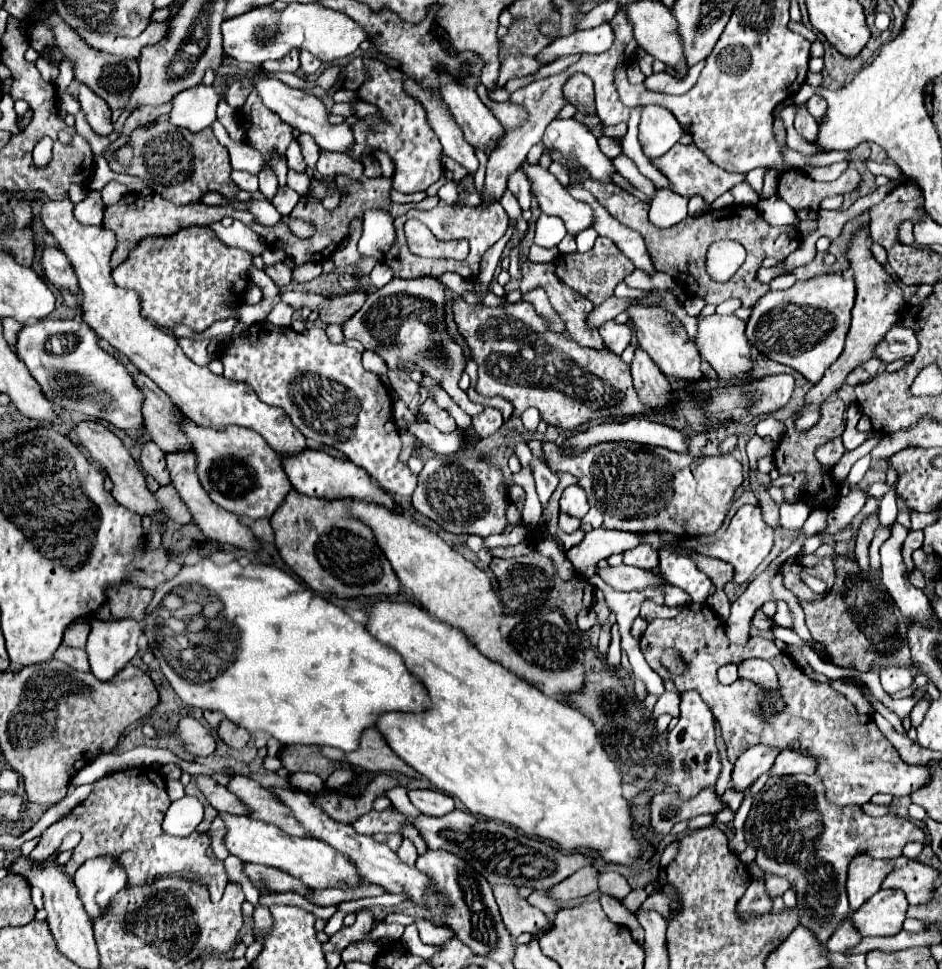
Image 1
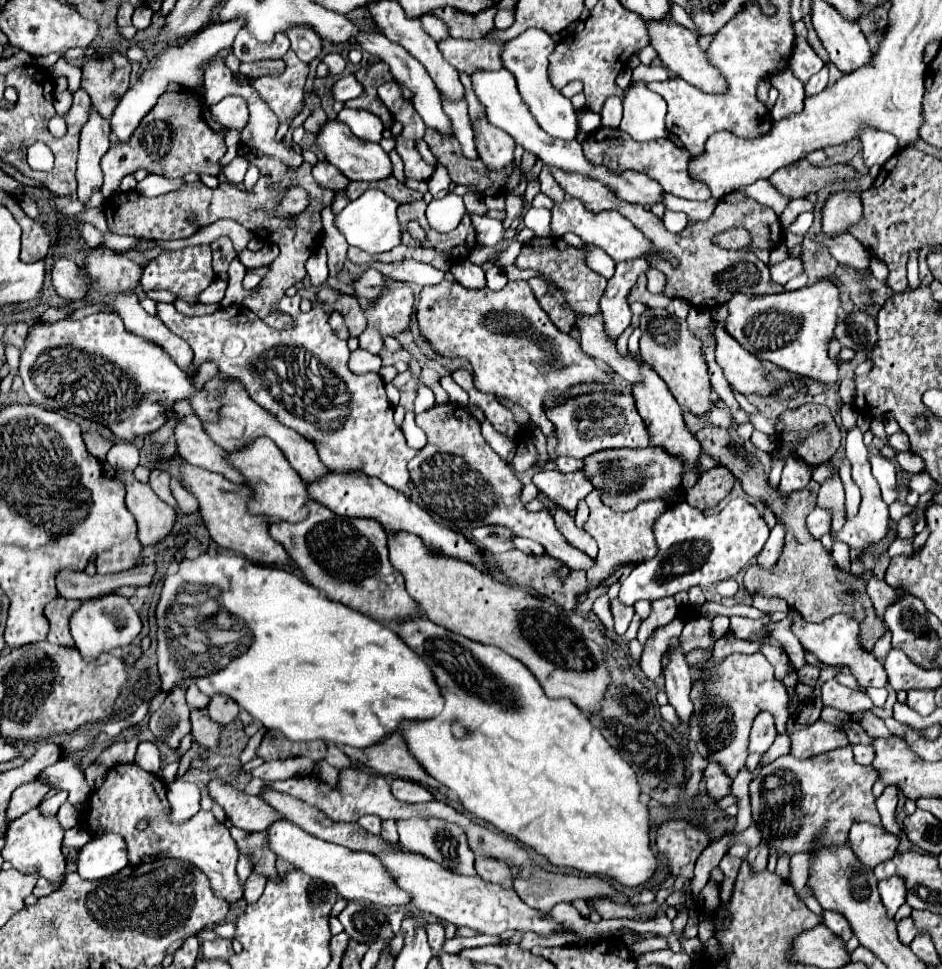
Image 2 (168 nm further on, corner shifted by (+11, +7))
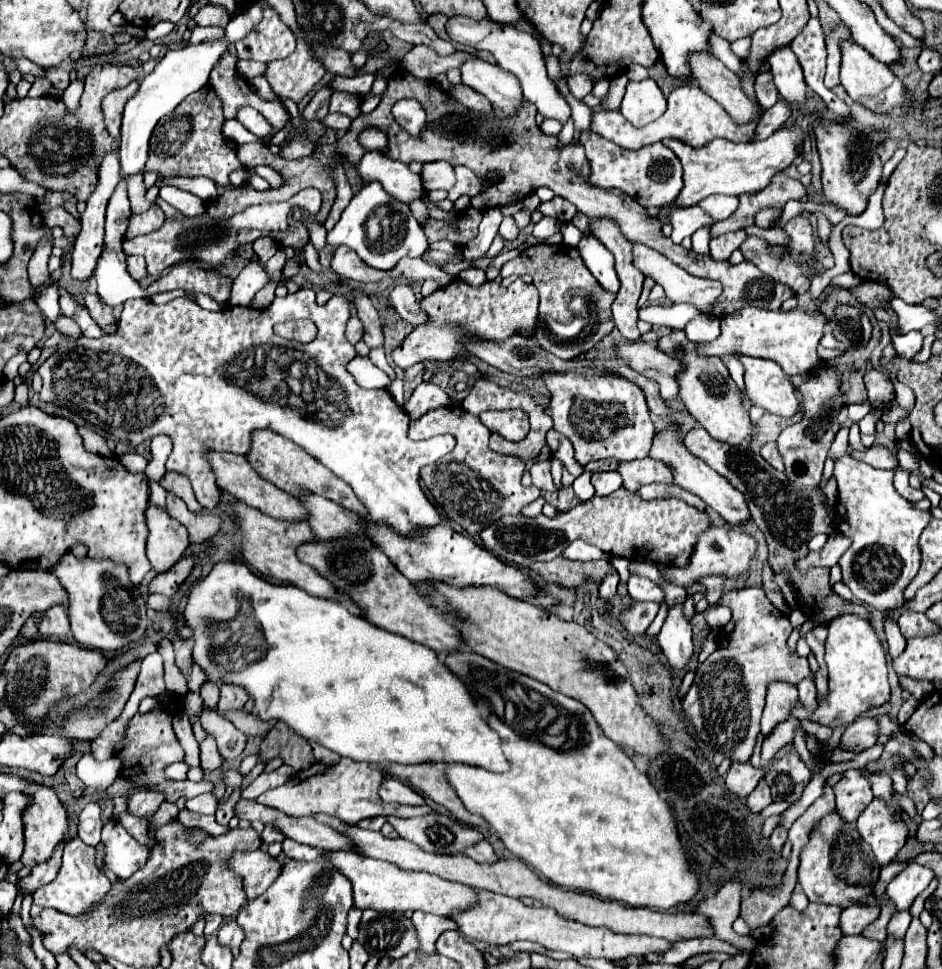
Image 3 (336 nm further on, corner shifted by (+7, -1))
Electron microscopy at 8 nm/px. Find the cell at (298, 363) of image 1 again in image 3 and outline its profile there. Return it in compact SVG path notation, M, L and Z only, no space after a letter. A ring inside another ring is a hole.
M300 288L296 294L288 294L286 298L274 298L274 302L264 308L264 310L256 310L256 308L242 308L242 306L236 306L236 308L224 308L220 312L208 312L208 310L202 310L196 302L190 302L186 298L176 298L176 300L170 300L166 304L146 304L142 298L138 300L128 300L124 304L124 310L122 310L122 318L120 318L120 328L116 334L108 334L108 336L102 336L102 338L78 338L78 340L72 340L70 344L66 346L60 346L40 368L38 368L38 374L42 378L42 390L40 390L40 402L50 402L54 406L60 406L76 416L80 416L82 420L86 420L88 424L104 430L106 434L110 434L112 438L116 440L128 440L132 446L138 446L140 440L146 440L146 438L152 438L156 434L166 434L172 438L174 442L174 450L172 450L168 457L165 467L170 472L178 472L178 474L184 474L190 482L192 482L192 488L194 488L194 494L196 494L196 500L202 504L202 508L210 510L218 504L220 500L220 490L214 482L214 474L210 470L210 464L206 462L204 458L204 448L214 448L214 450L226 450L226 452L234 452L234 454L246 454L248 448L250 448L250 432L256 430L256 428L272 428L274 432L278 432L280 436L286 436L290 440L294 440L298 446L302 446L304 450L310 450L312 456L318 460L318 462L324 462L326 468L330 468L338 478L342 478L346 484L352 486L352 490L356 492L356 496L360 498L360 502L366 506L368 510L368 516L370 520L378 520L378 522L384 522L384 524L390 524L396 532L400 534L410 534L412 528L418 528L418 526L432 526L432 524L438 524L442 520L442 516L436 512L436 508L432 506L432 502L424 496L420 484L418 484L418 472L422 466L426 464L432 464L436 460L440 460L442 456L446 456L452 448L454 448L454 438L452 436L436 436L432 438L432 442L412 442L408 438L408 428L410 418L407 414L404 414L404 410L392 400L390 392L388 390L366 390L366 388L360 388L354 378L350 376L350 372L346 370L346 364L350 358L356 356L354 352L354 346L346 340L344 336L344 330L346 330L346 322L350 318L350 306L348 306L348 300L346 296L342 296L340 292L334 294L324 306L318 306L316 304L316 294L312 288ZM300 318L310 318L316 326L318 326L318 336L308 342L308 344L300 344L300 342L294 342L294 340L284 340L280 336L276 336L272 332L272 326L286 322L286 320L300 320Z

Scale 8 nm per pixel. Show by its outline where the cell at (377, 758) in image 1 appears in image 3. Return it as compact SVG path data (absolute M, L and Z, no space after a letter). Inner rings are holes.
M398 764L396 768L388 768L388 774L396 776L398 780L406 782L414 790L432 798L436 804L450 810L464 824L476 826L476 828L488 828L488 824L480 816L474 816L464 808L464 804L460 802L456 792L444 780L442 766L438 766L438 764L412 764L412 766Z

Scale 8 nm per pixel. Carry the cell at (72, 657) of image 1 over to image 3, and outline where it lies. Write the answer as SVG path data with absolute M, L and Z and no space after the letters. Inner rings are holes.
M62 604L52 606L50 610L44 612L40 620L40 638L42 640L68 640L70 636L70 620L68 620L68 608Z

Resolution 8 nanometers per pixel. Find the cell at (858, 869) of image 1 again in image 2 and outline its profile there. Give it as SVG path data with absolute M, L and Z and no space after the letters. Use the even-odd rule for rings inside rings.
M856 822L850 830L848 842L852 844L852 850L858 854L860 862L874 868L876 864L894 856L900 838L886 832L880 826L868 822Z

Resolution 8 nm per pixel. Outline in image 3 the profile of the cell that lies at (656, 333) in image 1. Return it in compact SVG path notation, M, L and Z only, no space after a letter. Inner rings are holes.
M672 330L672 332L664 334L658 340L658 348L666 356L672 356L672 358L680 360L680 364L684 366L684 370L676 374L676 382L678 382L680 400L682 400L686 412L702 428L706 428L712 438L716 438L720 442L728 442L728 444L748 442L748 438L752 434L750 416L748 416L748 410L740 402L738 386L730 378L728 368L724 366L724 362L718 356L700 356L698 354L700 346L696 342L690 342L686 338L684 330Z

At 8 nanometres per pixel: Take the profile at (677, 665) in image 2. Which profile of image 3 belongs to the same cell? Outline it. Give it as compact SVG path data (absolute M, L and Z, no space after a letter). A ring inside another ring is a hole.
M676 606L668 612L668 618L658 634L658 644L664 650L668 666L674 672L680 672L688 666L694 654L694 644L692 644L692 626L682 616L682 606Z

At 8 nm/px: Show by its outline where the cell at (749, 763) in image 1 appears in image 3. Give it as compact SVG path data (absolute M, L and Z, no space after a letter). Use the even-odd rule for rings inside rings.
M776 682L770 684L768 694L766 694L766 708L762 714L762 734L764 738L772 734L772 730L792 718L792 708L796 708L798 702L798 692L796 686L792 684L784 684L784 682Z

